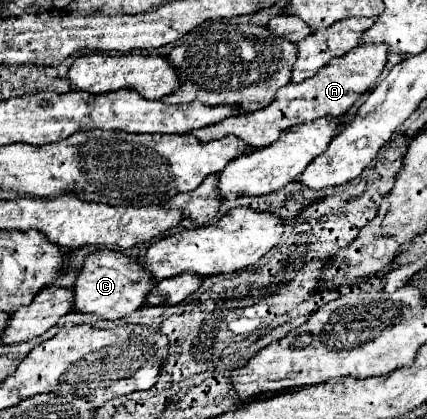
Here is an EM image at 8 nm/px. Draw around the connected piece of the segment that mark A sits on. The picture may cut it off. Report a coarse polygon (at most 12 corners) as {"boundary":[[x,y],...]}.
{"boundary":[[360,44],[270,106],[192,134],[270,146],[290,126],[338,118],[372,88],[386,44]]}

